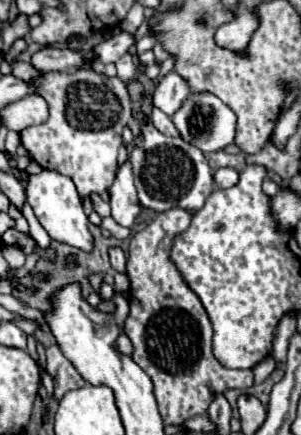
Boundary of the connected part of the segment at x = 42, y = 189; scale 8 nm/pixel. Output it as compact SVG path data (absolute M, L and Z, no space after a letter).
M41 170L39 174L31 174L27 178L25 184L25 192L27 192L27 202L33 208L35 216L39 218L41 226L47 230L47 234L57 240L57 242L65 242L69 246L75 246L79 250L93 250L93 236L87 228L89 220L83 212L81 200L77 196L75 184L71 182L71 178L53 172L53 170Z

